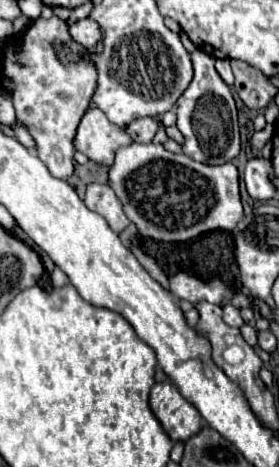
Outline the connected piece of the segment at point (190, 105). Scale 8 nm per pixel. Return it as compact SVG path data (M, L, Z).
M195 49L191 53L193 61L193 81L185 89L185 93L175 103L177 113L177 129L183 135L181 151L191 159L205 163L205 165L223 165L233 161L239 151L239 125L237 125L237 109L229 87L223 83L219 73L215 71L215 57L207 55L205 51Z

